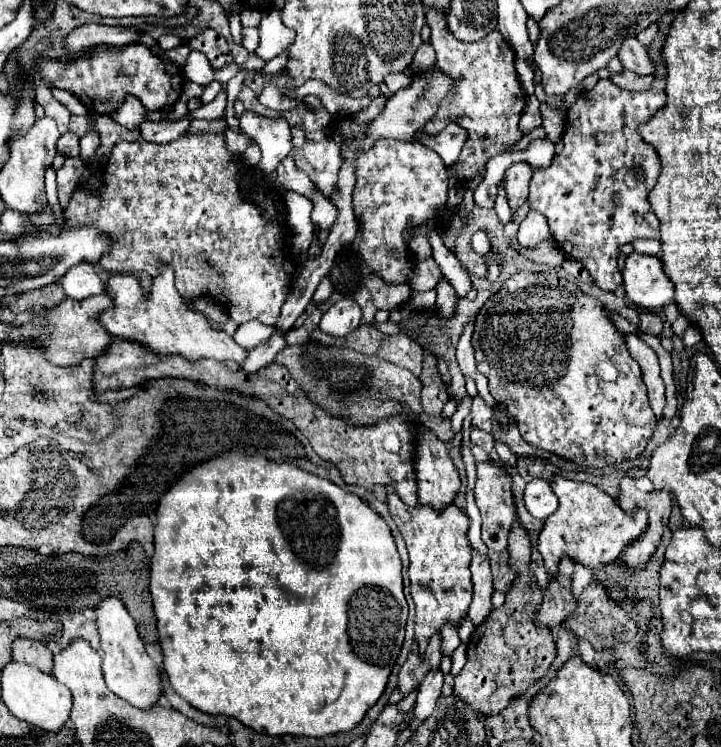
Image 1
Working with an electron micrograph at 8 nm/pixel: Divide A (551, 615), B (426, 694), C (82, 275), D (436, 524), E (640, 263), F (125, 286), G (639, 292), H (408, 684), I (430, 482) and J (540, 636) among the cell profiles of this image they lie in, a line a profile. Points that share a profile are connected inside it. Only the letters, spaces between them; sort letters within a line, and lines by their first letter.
A
B
C
D
E G
F
H
I
J

